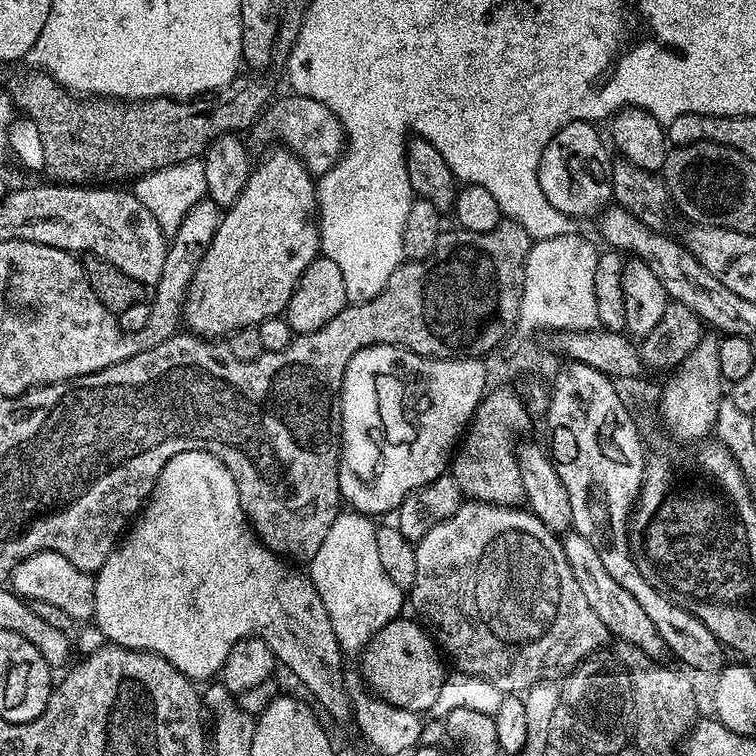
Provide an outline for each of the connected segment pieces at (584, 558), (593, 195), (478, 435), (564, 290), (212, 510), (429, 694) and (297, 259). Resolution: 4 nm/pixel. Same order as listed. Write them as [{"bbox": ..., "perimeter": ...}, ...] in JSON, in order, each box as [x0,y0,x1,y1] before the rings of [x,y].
[{"bbox":[563,530,666,658],"perimeter":[[[572,530],[563,537],[564,553],[570,562],[570,570],[574,570],[574,578],[578,578],[578,586],[582,586],[582,594],[586,594],[586,602],[590,602],[590,610],[602,618],[602,622],[608,627],[613,637],[621,636],[626,643],[632,644],[633,649],[639,650],[646,656],[660,658],[665,655],[666,649],[658,630],[654,630],[654,622],[646,618],[646,610],[638,606],[634,594],[630,590],[622,590],[610,574],[606,574],[606,566],[602,566],[602,558],[598,558],[598,550],[586,542],[586,538],[579,536]]]},{"bbox":[536,122,612,217],"perimeter":[[[588,122],[565,124],[546,145],[544,157],[536,165],[536,183],[543,186],[553,213],[568,216],[571,212],[587,212],[595,217],[612,200],[609,145],[604,145],[592,128]]]},{"bbox":[450,386,528,508],"perimeter":[[[496,386],[491,389],[492,393],[485,395],[483,399],[481,399],[480,404],[477,406],[476,411],[474,413],[474,419],[471,421],[470,427],[465,431],[462,439],[459,441],[458,447],[454,453],[454,459],[450,464],[450,474],[454,477],[454,479],[458,482],[458,486],[460,487],[460,495],[461,497],[467,498],[472,502],[479,502],[481,504],[497,504],[499,508],[510,508],[513,506],[520,506],[525,503],[524,499],[524,486],[522,484],[522,474],[520,473],[520,461],[518,459],[517,449],[512,448],[512,435],[515,432],[520,432],[524,427],[528,424],[528,412],[524,409],[525,401],[522,399],[520,401],[520,396],[518,393],[512,389],[512,386]]]},{"bbox":[517,233,599,334],"perimeter":[[[555,233],[550,239],[535,241],[528,250],[524,263],[523,294],[519,306],[517,329],[524,334],[542,331],[595,331],[599,327],[598,308],[594,299],[594,271],[599,249],[578,234]]]},{"bbox":[92,452,350,720],"perimeter":[[[179,452],[178,454],[174,454],[174,458],[170,458],[170,462],[166,462],[166,466],[161,470],[160,476],[156,479],[156,485],[152,488],[152,495],[148,497],[142,511],[135,517],[134,523],[127,529],[126,535],[117,543],[116,549],[108,555],[106,558],[106,562],[100,567],[100,571],[95,573],[94,579],[96,585],[94,586],[94,610],[92,611],[94,617],[94,624],[97,628],[100,628],[102,634],[104,635],[105,641],[121,644],[124,648],[137,648],[139,652],[157,652],[158,655],[166,658],[170,661],[182,674],[186,674],[188,679],[193,682],[201,682],[200,680],[207,681],[209,678],[207,676],[212,676],[221,671],[223,669],[224,663],[226,662],[226,658],[230,654],[230,650],[234,647],[239,640],[244,640],[248,636],[259,636],[260,639],[265,640],[266,643],[270,646],[274,655],[276,655],[277,661],[281,665],[284,664],[289,668],[290,671],[293,672],[294,675],[297,676],[298,679],[301,680],[302,683],[305,684],[306,687],[309,688],[310,691],[316,695],[316,700],[321,704],[322,707],[325,708],[326,711],[329,712],[330,715],[333,716],[336,720],[344,720],[349,719],[350,716],[350,701],[348,696],[348,686],[346,683],[346,675],[344,676],[344,660],[345,657],[342,655],[340,650],[340,644],[336,640],[336,635],[334,634],[334,630],[330,626],[330,618],[326,614],[326,606],[322,606],[322,598],[318,594],[318,590],[312,584],[311,579],[307,575],[304,576],[300,572],[295,572],[292,568],[293,565],[291,563],[285,562],[281,557],[277,556],[275,552],[272,552],[267,548],[266,545],[262,543],[259,536],[256,535],[255,532],[252,531],[252,526],[248,522],[248,515],[242,510],[242,502],[240,501],[240,495],[238,494],[238,486],[234,482],[234,478],[230,474],[230,470],[226,470],[226,466],[218,459],[211,456],[209,452]]]},{"bbox":[362,619,445,710],"perimeter":[[[404,619],[392,620],[364,645],[362,659],[364,659],[365,677],[363,676],[363,679],[379,699],[396,708],[427,710],[432,700],[438,698],[442,673],[445,671],[444,664],[440,661],[441,653],[432,652],[433,637],[426,634],[423,627],[416,628],[415,619],[412,619],[413,621]]]},{"bbox":[183,146,320,338],"perimeter":[[[283,146],[277,147],[277,149],[277,152],[270,153],[261,164],[257,163],[253,167],[252,173],[248,175],[248,181],[242,190],[242,194],[232,203],[232,207],[227,209],[220,217],[218,230],[214,234],[214,238],[210,242],[210,246],[198,266],[198,270],[194,272],[194,278],[188,287],[188,302],[184,306],[183,319],[186,321],[186,328],[189,333],[205,338],[227,338],[240,328],[259,326],[266,318],[281,315],[287,309],[290,298],[294,294],[294,290],[298,286],[298,282],[302,278],[306,266],[310,266],[310,262],[314,262],[320,252],[320,221],[316,206],[316,184],[314,183],[314,177],[305,168],[299,156],[295,156],[293,152],[289,152]]]}]

